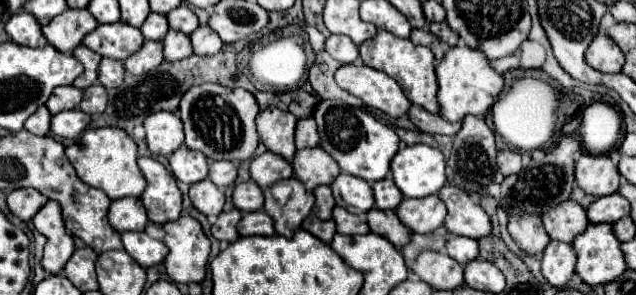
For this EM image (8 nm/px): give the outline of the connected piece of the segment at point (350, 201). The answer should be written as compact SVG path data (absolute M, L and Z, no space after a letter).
M340 173L336 181L332 183L336 205L352 211L352 213L366 213L374 207L372 187L368 181L362 181L360 177Z

